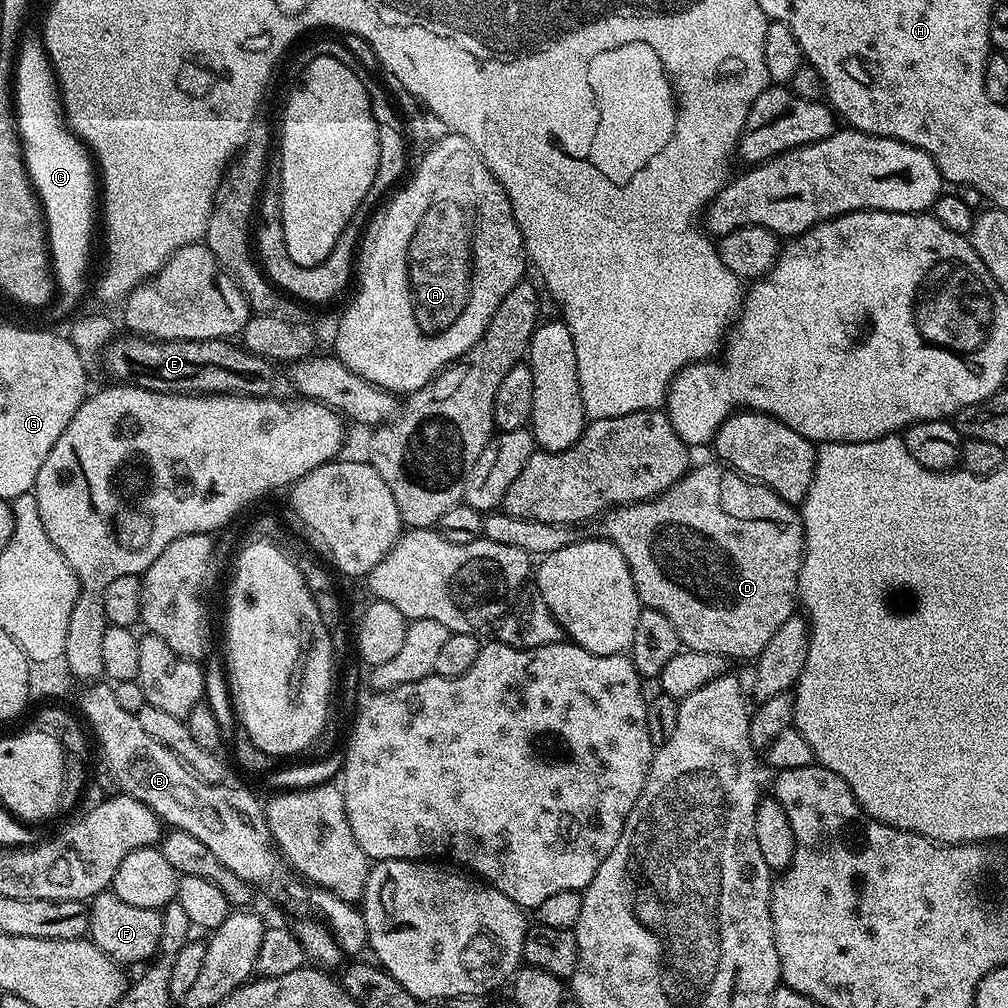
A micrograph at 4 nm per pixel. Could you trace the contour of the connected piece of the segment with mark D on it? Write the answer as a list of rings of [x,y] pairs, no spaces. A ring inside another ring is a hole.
[[[719,462],[711,463],[695,465],[653,500],[605,512],[599,524],[603,539],[622,550],[641,605],[664,614],[678,630],[685,649],[751,661],[797,607],[804,522],[793,505],[778,498],[765,484],[757,484]]]

